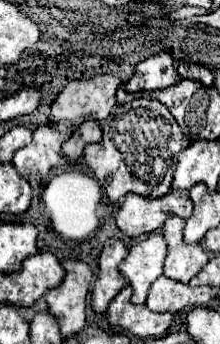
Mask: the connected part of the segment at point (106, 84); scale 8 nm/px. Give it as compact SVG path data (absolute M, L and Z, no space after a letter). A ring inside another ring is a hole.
M111 75L71 81L51 103L49 121L71 121L73 127L79 127L83 119L105 121L115 107L115 91L119 87L121 81Z

